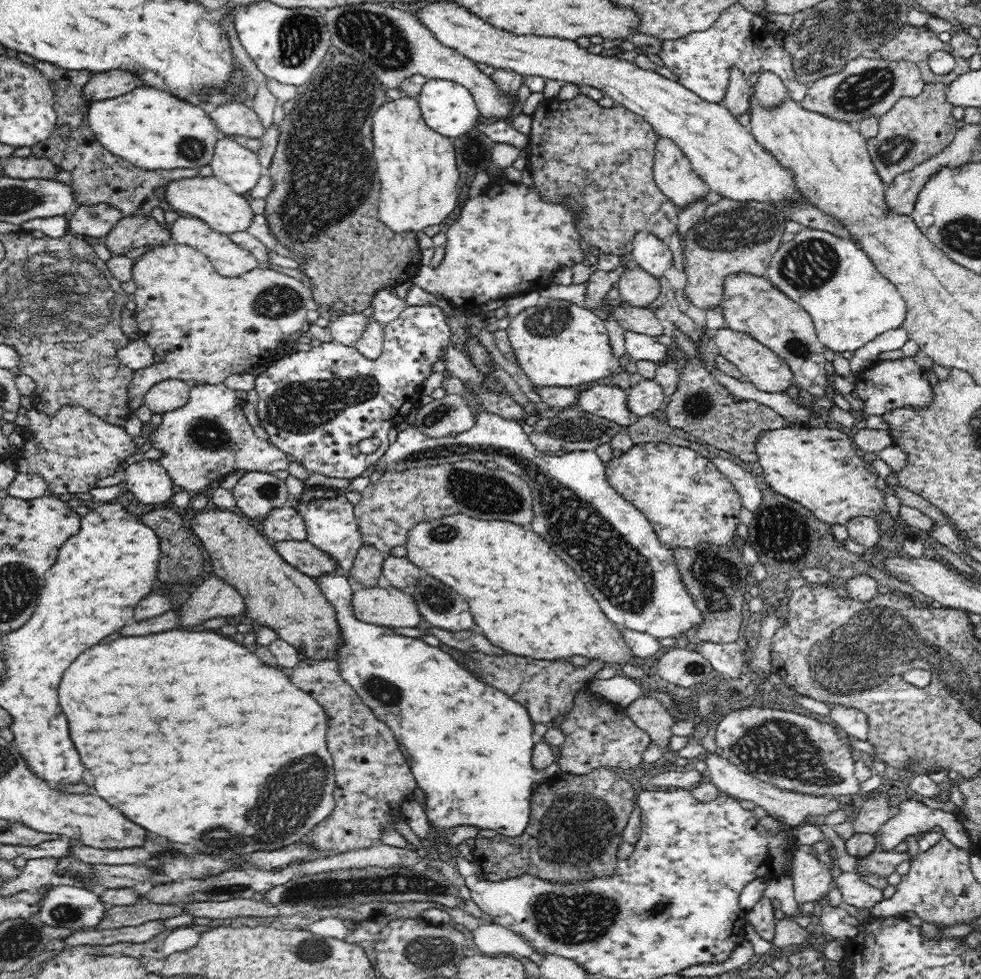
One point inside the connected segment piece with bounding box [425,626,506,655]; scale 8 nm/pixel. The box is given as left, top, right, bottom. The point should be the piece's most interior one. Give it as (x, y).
(468, 640)

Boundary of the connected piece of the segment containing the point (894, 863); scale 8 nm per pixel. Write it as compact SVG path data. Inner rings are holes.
M874 850L861 859L858 858L854 873L861 878L878 877L887 879L903 861L909 860L906 852Z

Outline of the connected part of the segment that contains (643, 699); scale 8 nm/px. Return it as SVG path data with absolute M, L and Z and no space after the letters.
M644 693L638 700L625 707L627 717L639 728L640 731L647 732L653 742L655 742L664 752L667 750L668 739L672 734L672 717L662 706L660 701L653 699L649 693Z

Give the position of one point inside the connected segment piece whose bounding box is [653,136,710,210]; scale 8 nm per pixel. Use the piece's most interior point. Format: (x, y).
(675, 177)

